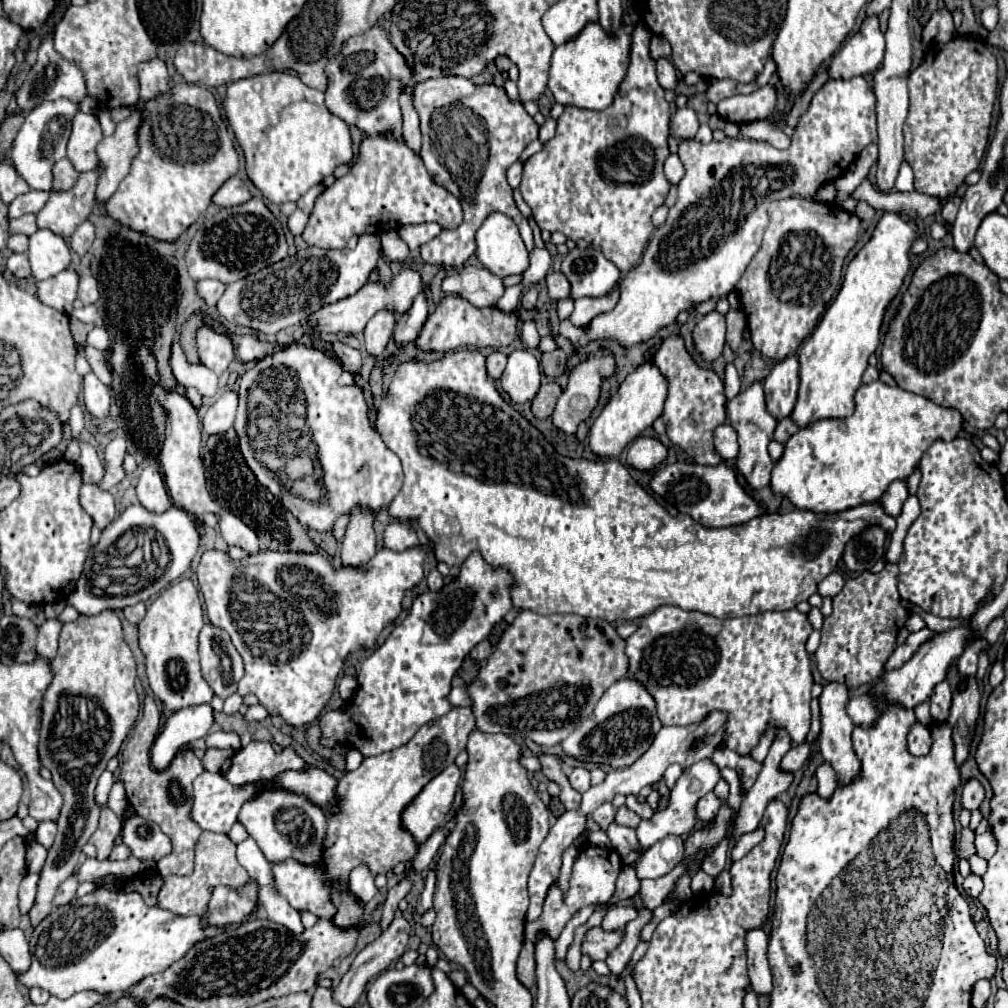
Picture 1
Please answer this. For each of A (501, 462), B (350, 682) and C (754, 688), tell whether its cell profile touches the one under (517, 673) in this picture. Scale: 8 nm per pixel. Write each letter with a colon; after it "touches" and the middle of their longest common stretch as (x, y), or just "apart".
A: touches (570, 613)
B: apart
C: touches (627, 657)

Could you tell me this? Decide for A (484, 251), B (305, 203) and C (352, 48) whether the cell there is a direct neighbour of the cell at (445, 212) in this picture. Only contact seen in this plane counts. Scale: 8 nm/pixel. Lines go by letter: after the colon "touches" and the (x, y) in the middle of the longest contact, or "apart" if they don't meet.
A: apart
B: touches (316, 199)
C: touches (386, 136)

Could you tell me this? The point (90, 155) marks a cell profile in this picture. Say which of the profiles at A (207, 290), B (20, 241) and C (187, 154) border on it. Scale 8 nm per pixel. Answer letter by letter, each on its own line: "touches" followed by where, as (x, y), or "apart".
A: apart
B: apart
C: apart

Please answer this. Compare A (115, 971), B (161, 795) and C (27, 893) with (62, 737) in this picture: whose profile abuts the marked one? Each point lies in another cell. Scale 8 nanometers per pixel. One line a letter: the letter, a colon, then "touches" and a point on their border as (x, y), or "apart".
A: touches (43, 918)
B: touches (138, 717)
C: touches (34, 895)

